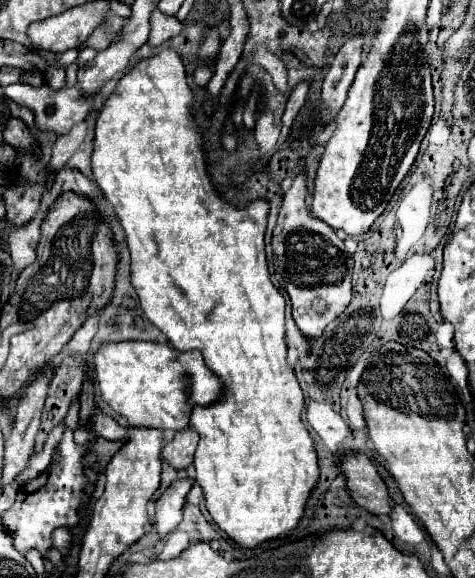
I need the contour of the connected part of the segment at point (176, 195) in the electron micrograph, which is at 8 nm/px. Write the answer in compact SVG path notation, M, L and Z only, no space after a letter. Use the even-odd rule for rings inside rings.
M173 48L163 50L161 54L157 54L155 58L147 58L147 60L139 60L139 64L133 68L133 72L129 72L127 76L123 76L117 82L115 92L107 98L107 104L103 104L99 116L97 116L97 126L95 126L95 150L93 150L93 176L95 182L99 184L101 192L105 194L105 198L111 202L117 218L121 220L125 238L127 238L127 248L131 252L131 284L139 296L141 308L145 312L145 316L167 336L167 340L171 342L173 348L177 348L179 352L187 352L187 350L201 350L205 364L221 378L221 382L225 384L225 396L223 400L219 400L217 404L211 406L195 406L193 414L191 414L191 426L199 432L201 440L195 452L195 470L197 470L197 484L203 488L205 494L205 502L207 502L207 510L213 518L213 522L241 548L255 548L257 544L265 542L265 540L273 540L281 534L291 532L293 528L299 526L307 500L311 496L311 492L317 486L319 480L319 468L317 468L317 452L315 452L315 444L313 438L309 436L309 430L305 428L301 414L305 410L303 404L303 392L299 388L299 382L295 378L295 372L287 366L287 346L285 346L285 298L281 296L281 292L271 284L269 278L269 268L267 268L267 260L265 260L265 244L263 244L263 236L265 236L265 226L267 226L267 212L269 212L269 202L267 200L255 200L245 208L235 208L233 204L225 202L217 190L213 188L209 176L207 176L207 168L205 168L205 160L203 160L203 140L201 140L201 130L195 126L193 118L191 118L191 104L193 104L193 92L187 84L187 76L185 76L185 68L183 62L179 58L179 54Z

